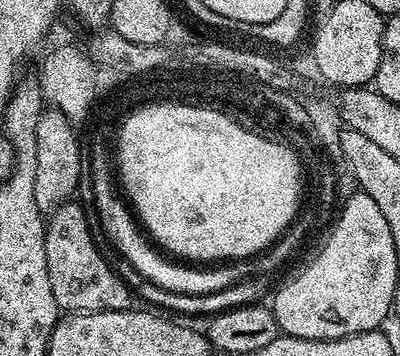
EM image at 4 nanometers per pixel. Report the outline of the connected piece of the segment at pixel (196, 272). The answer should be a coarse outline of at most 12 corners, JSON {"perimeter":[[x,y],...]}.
{"perimeter":[[99,172],[95,209],[114,251],[149,282],[189,294],[236,283],[234,267],[188,266],[156,251]]}

